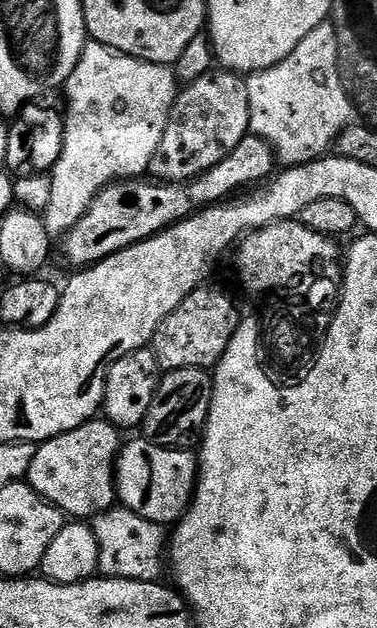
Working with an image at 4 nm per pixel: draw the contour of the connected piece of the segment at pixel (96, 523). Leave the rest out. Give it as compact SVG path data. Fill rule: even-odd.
M114 507L92 518L91 528L97 544L97 573L100 576L128 581L162 580L161 572L167 569L166 526L151 523L130 509Z

